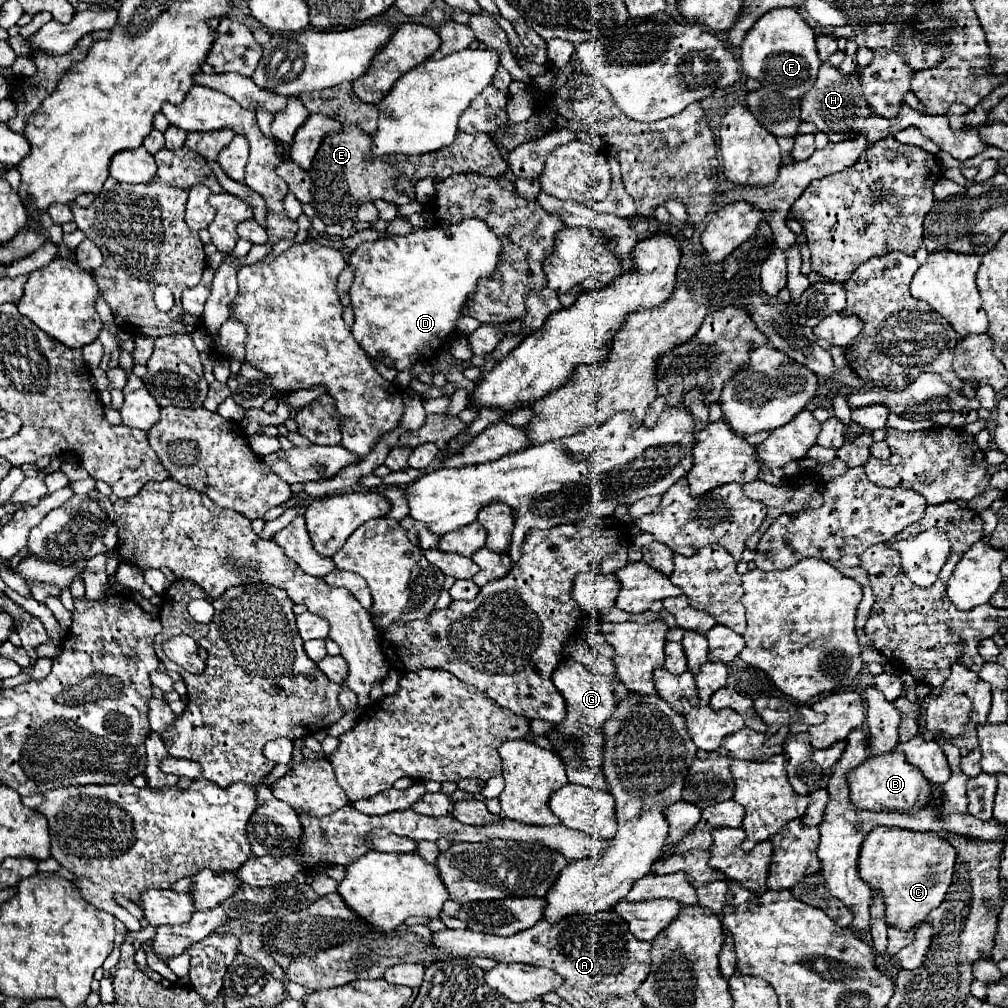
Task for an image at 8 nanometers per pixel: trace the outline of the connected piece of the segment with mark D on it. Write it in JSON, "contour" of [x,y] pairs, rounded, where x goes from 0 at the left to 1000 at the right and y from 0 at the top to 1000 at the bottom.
{"contour":[[[463,216],[443,226],[416,226],[406,234],[386,234],[374,240],[360,240],[346,256],[352,266],[352,276],[346,288],[348,304],[352,308],[352,321],[348,325],[350,335],[370,357],[396,369],[416,357],[428,355],[451,329],[451,319],[457,313],[461,298],[471,290],[473,278],[491,270],[495,250],[497,238],[475,216]]]}

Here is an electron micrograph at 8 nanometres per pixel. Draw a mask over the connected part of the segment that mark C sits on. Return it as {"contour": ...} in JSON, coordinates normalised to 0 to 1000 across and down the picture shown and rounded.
{"contour":[[[866,821],[854,837],[852,869],[870,883],[878,895],[878,913],[892,923],[904,923],[930,901],[943,879],[947,843],[928,825],[906,825],[894,821]]]}

